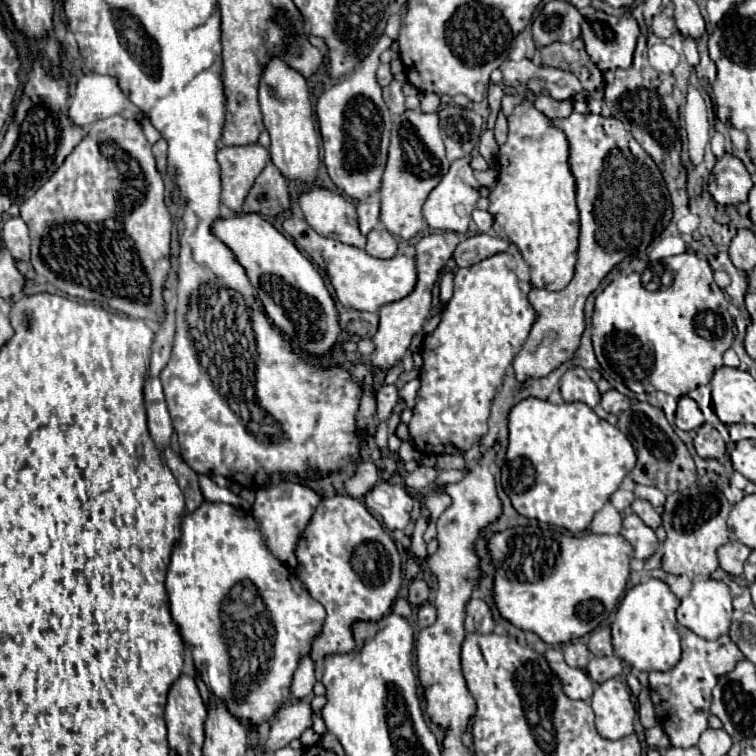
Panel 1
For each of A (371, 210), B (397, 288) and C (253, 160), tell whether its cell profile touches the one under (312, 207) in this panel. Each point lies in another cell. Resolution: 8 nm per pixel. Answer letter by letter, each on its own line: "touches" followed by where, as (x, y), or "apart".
A: touches (357, 220)
B: touches (328, 236)
C: apart

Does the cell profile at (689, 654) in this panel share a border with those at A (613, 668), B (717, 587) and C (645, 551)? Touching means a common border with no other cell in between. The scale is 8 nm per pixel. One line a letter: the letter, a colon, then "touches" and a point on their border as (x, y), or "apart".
A: apart
B: touches (702, 636)
C: apart

